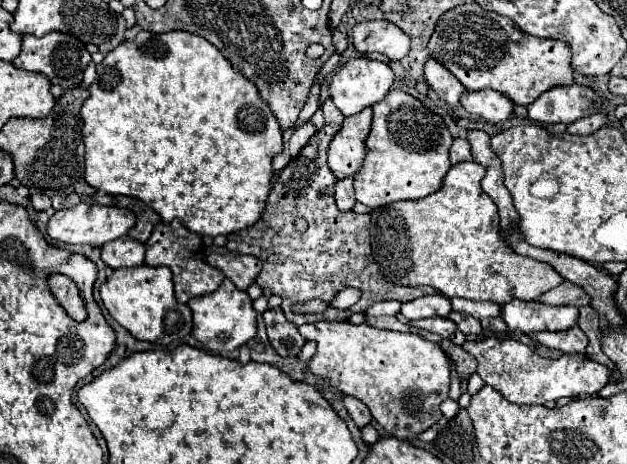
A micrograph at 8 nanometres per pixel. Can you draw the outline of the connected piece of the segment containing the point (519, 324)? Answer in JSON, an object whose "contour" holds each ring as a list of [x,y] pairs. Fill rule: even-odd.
{"contour":[[[511,300],[503,306],[501,318],[507,322],[509,330],[523,334],[541,332],[541,330],[567,330],[577,324],[579,310],[573,306],[547,306],[541,302],[521,302]]]}

